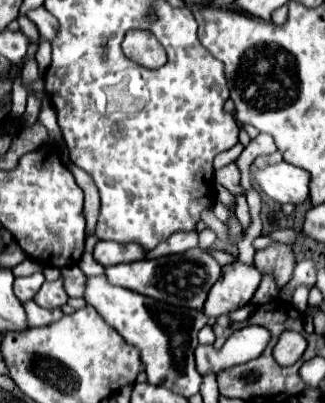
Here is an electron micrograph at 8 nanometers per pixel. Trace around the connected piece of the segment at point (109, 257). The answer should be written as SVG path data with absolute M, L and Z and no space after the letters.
M98 241L94 247L94 261L102 267L132 263L144 259L144 249L136 243L116 243L116 241Z

